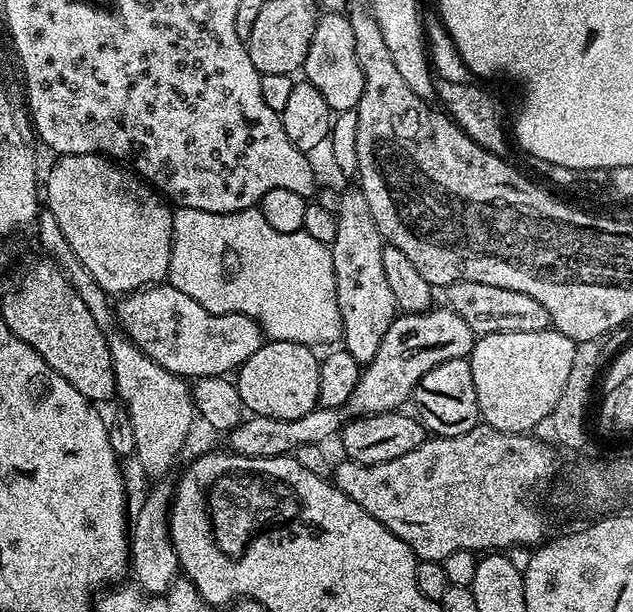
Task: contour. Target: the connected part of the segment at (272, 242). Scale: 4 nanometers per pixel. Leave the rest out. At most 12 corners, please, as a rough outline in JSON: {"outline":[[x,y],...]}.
{"outline":[[178,207],[167,283],[269,340],[342,339],[330,245]]}

